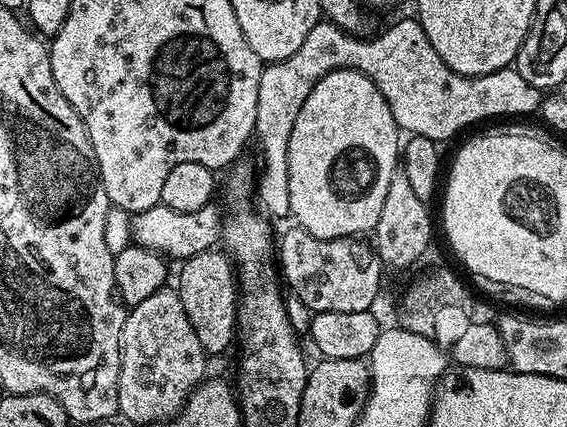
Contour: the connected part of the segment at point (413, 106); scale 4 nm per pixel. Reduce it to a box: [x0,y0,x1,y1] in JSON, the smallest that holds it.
[254,18,541,218]

